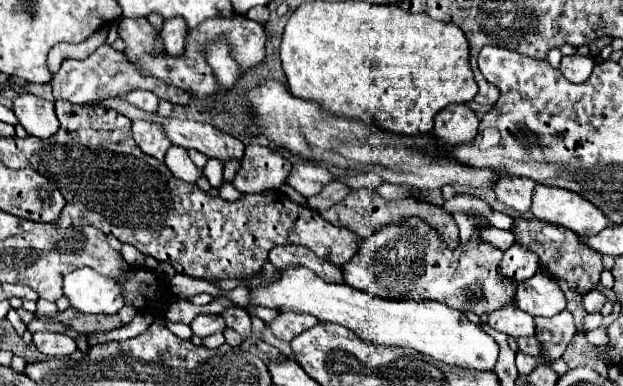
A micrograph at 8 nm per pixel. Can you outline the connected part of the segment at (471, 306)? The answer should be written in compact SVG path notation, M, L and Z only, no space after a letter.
M476 217L476 233L468 243L468 251L444 247L444 243L438 241L436 231L418 219L382 227L360 245L358 253L346 265L342 265L344 283L386 299L434 299L448 303L458 311L488 315L514 301L516 281L504 279L496 271L502 251L480 241L478 235L484 227L486 223Z

